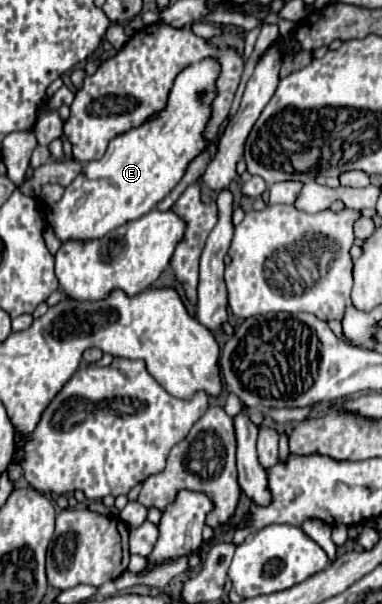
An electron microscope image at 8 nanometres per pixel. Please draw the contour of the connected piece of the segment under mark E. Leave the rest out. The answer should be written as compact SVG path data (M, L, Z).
M213 58L187 66L175 78L167 108L161 114L153 116L143 126L113 138L101 160L83 166L75 182L65 188L63 198L47 208L47 222L61 242L103 238L117 226L153 210L155 204L177 186L187 164L207 146L203 130L211 116L209 104L215 96L217 76L219 64Z

